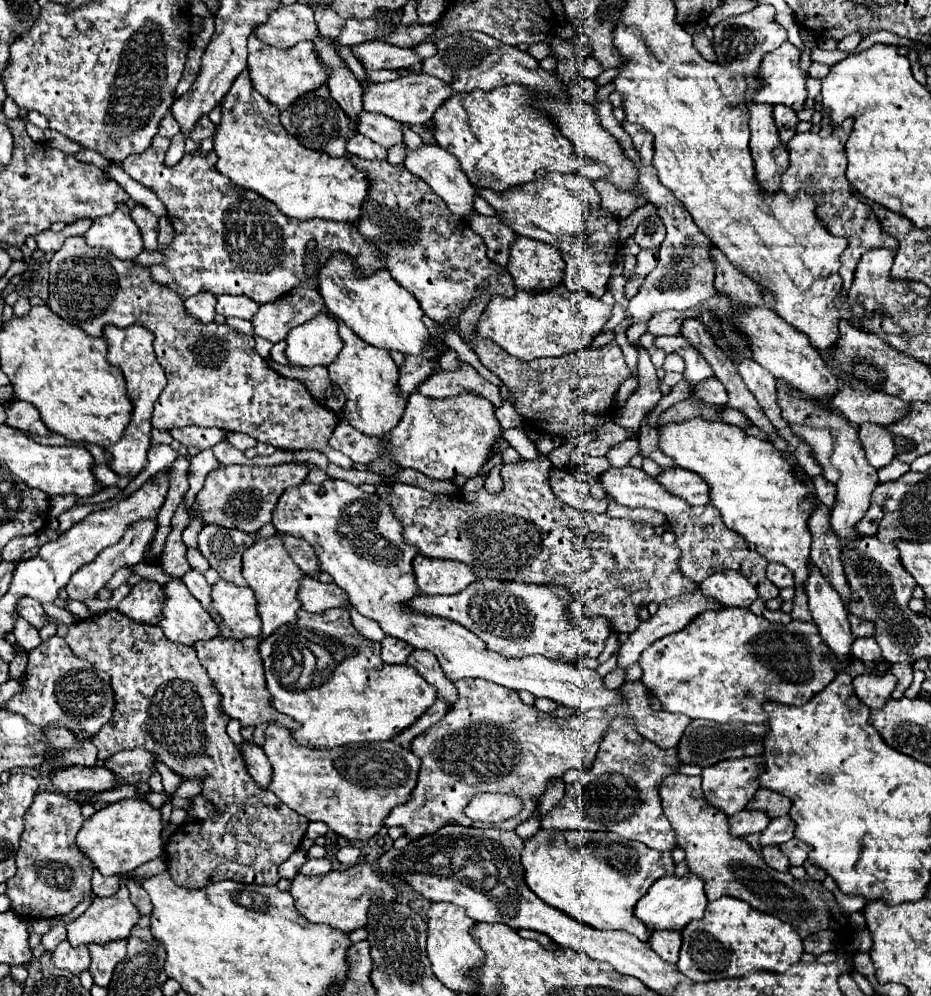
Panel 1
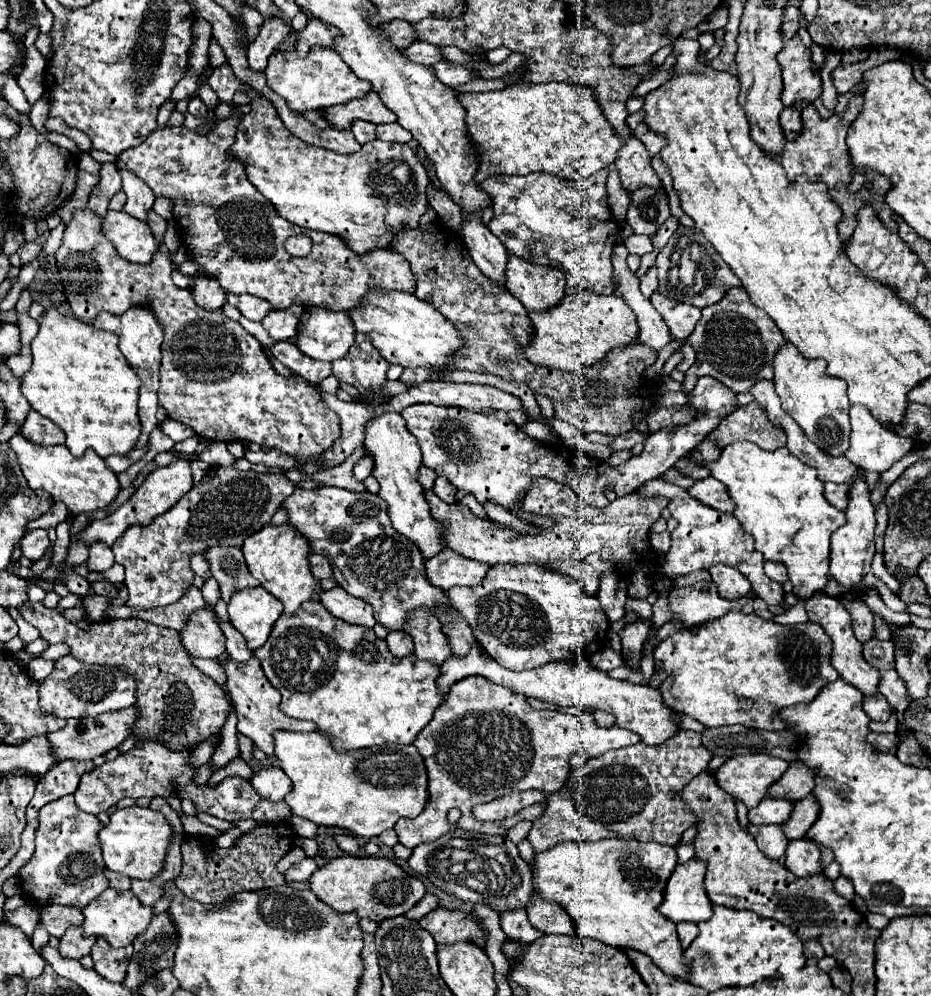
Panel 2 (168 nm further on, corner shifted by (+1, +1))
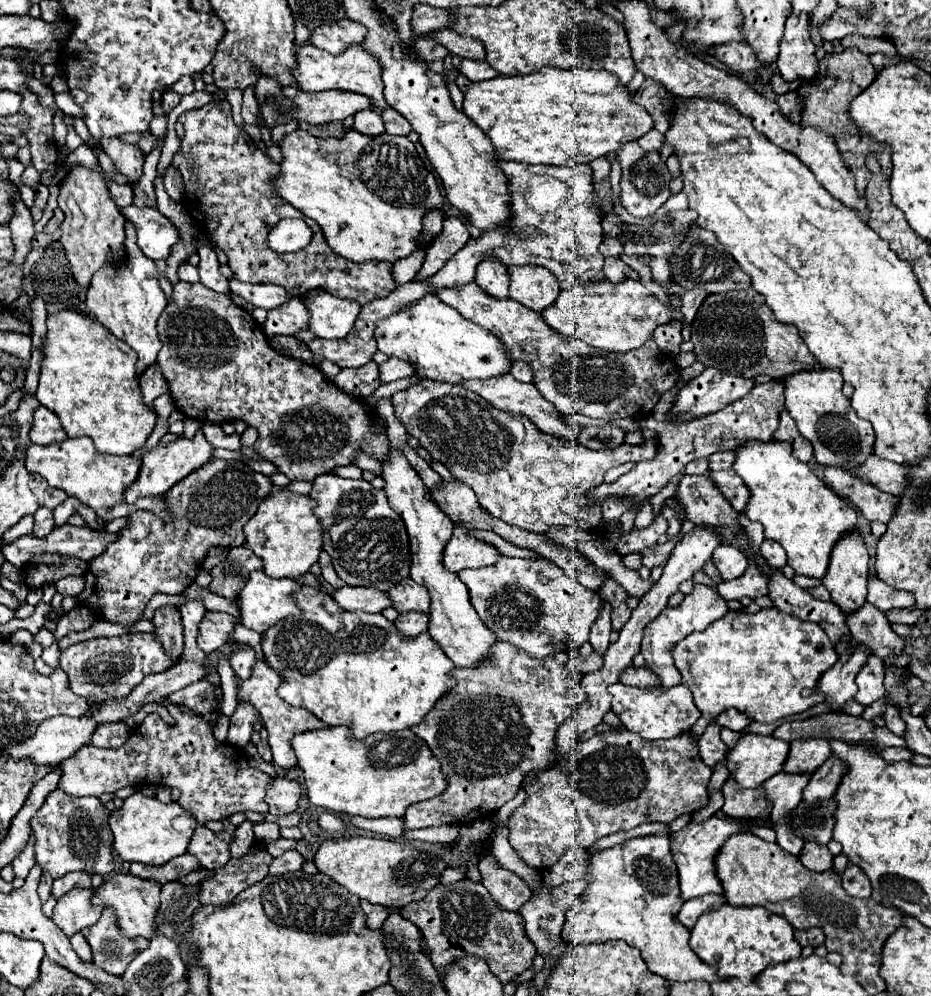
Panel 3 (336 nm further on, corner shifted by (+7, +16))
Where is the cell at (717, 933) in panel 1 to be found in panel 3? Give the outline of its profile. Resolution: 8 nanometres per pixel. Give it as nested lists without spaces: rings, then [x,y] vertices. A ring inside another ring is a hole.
[[[725,904],[697,920],[691,930],[689,944],[705,964],[717,966],[717,974],[721,978],[755,980],[767,966],[801,956],[801,946],[797,944],[793,932],[795,930],[785,918],[765,908],[737,908]]]

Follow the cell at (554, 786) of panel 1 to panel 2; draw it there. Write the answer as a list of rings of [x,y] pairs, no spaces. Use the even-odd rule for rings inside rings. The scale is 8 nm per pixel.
[[[521,821],[517,827],[512,827],[511,831],[509,831],[509,839],[513,843],[519,843],[521,839],[527,837],[527,833],[529,833],[531,827],[533,827],[533,821]]]

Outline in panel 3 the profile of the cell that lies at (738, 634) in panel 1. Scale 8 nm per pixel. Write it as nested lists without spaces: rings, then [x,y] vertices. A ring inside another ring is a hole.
[[[777,608],[759,610],[755,614],[727,612],[721,620],[709,624],[703,632],[693,632],[681,640],[673,650],[675,666],[683,676],[683,684],[693,692],[695,704],[701,712],[697,724],[707,726],[717,714],[727,708],[737,708],[745,712],[751,720],[771,724],[795,714],[809,710],[811,706],[823,702],[823,694],[815,692],[819,678],[837,662],[837,652],[825,632],[815,622],[803,622],[791,614]]]

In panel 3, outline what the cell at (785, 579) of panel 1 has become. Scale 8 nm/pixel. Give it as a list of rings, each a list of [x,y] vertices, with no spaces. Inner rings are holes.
[[[765,540],[759,548],[759,554],[773,566],[773,568],[783,568],[787,564],[787,556],[785,550],[781,548],[781,544],[773,542],[773,540]]]

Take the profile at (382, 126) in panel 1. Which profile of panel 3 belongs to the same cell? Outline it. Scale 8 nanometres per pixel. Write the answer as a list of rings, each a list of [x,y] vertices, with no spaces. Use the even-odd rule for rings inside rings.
[[[387,108],[381,112],[383,122],[387,126],[387,134],[397,134],[397,136],[407,136],[411,132],[411,124],[393,108]]]

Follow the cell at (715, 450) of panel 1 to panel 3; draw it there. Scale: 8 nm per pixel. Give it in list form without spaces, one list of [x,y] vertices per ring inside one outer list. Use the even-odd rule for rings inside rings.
[[[747,442],[745,446],[735,450],[737,458],[733,462],[733,470],[743,478],[747,488],[751,490],[751,498],[747,504],[745,516],[749,520],[757,520],[765,528],[765,538],[781,542],[781,546],[787,552],[787,564],[803,576],[809,578],[823,578],[829,566],[831,550],[841,540],[841,536],[857,530],[857,512],[855,506],[851,506],[847,500],[843,500],[839,494],[835,494],[821,478],[813,474],[813,470],[793,458],[791,446],[785,442]]]

